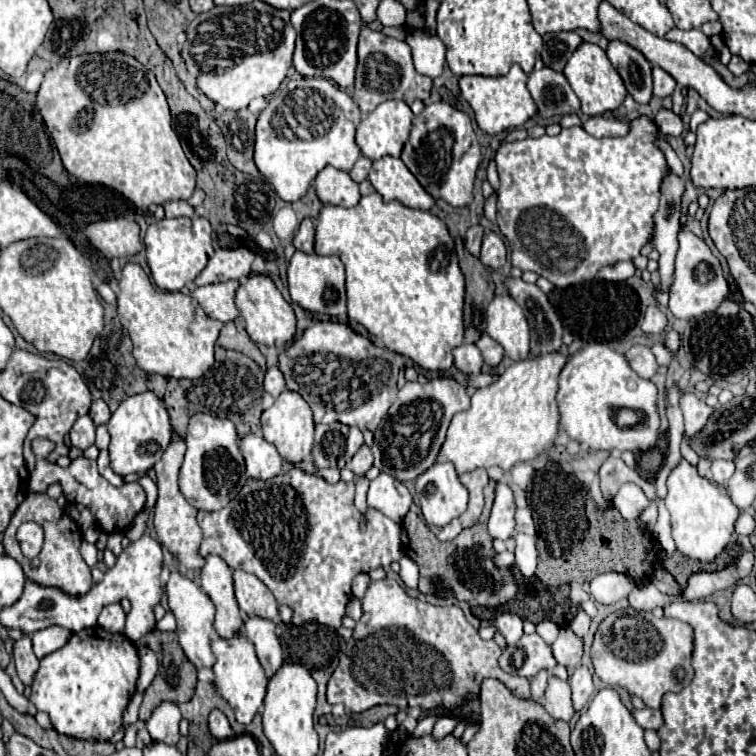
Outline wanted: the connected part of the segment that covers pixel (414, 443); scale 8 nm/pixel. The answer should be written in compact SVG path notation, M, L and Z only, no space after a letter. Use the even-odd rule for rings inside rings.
M439 377L425 385L407 381L375 431L375 467L399 481L415 481L421 473L435 465L453 415L465 409L469 409L469 395L455 379Z

